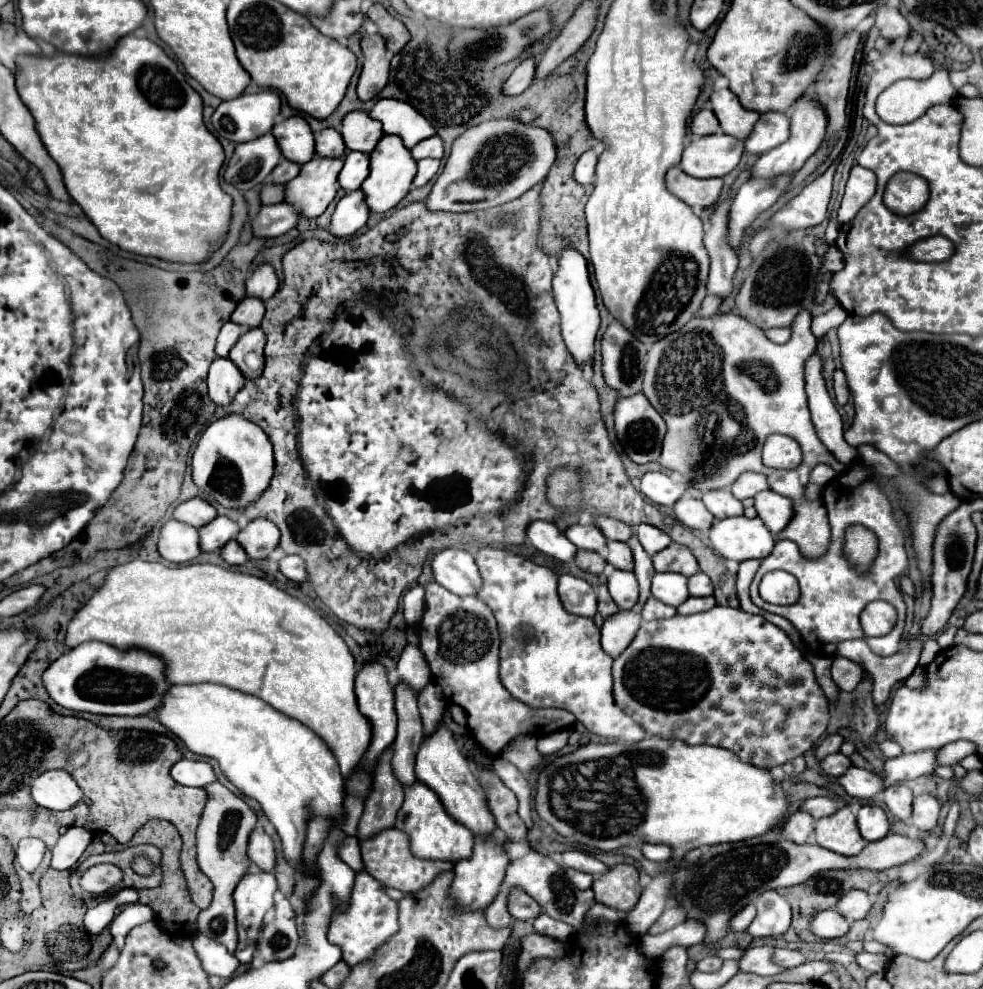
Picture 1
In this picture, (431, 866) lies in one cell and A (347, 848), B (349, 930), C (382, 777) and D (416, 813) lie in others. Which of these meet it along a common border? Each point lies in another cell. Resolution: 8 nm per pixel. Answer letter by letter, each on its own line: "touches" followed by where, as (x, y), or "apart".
A: touches (360, 855)
B: touches (374, 878)
C: touches (377, 833)
D: touches (416, 855)

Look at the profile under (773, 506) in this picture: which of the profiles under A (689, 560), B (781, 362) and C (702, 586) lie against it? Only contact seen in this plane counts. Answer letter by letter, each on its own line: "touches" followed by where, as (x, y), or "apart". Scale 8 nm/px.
A: apart
B: touches (792, 508)
C: apart

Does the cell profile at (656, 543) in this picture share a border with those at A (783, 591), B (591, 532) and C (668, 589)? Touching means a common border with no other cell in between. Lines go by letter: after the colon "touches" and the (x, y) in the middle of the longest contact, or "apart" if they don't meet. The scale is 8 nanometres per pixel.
A: apart
B: apart
C: apart

